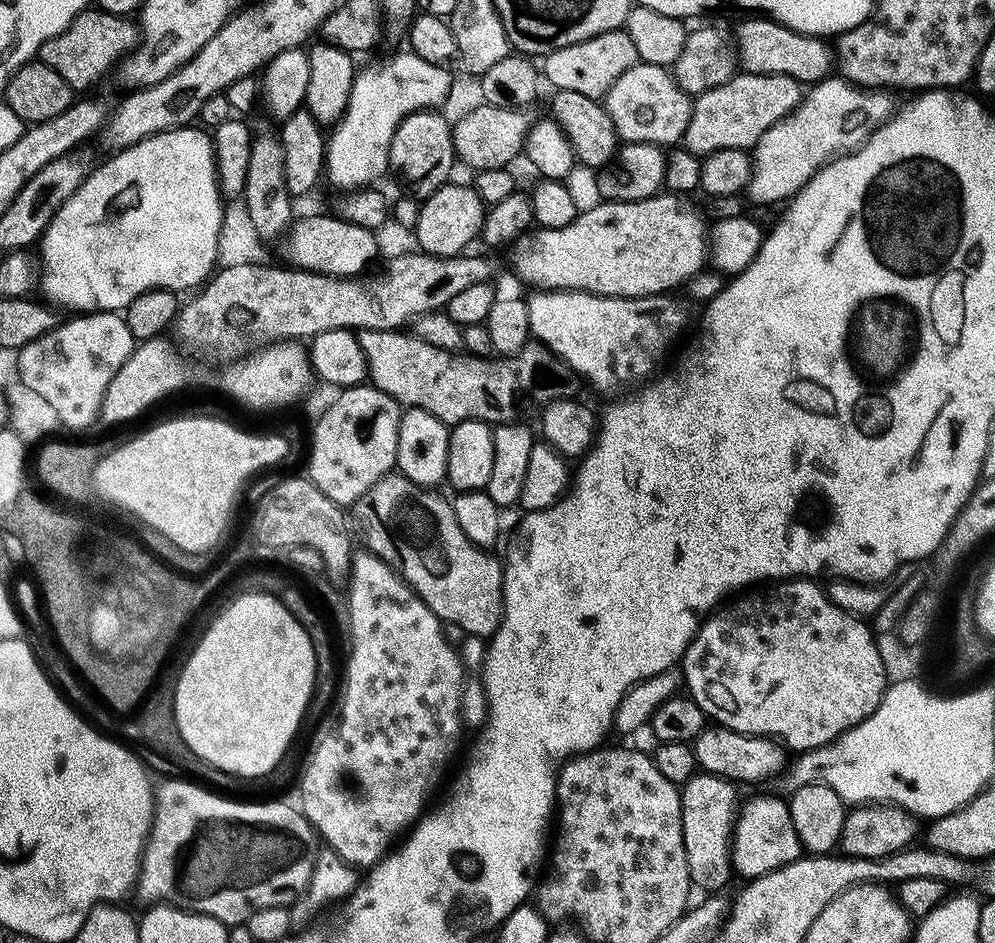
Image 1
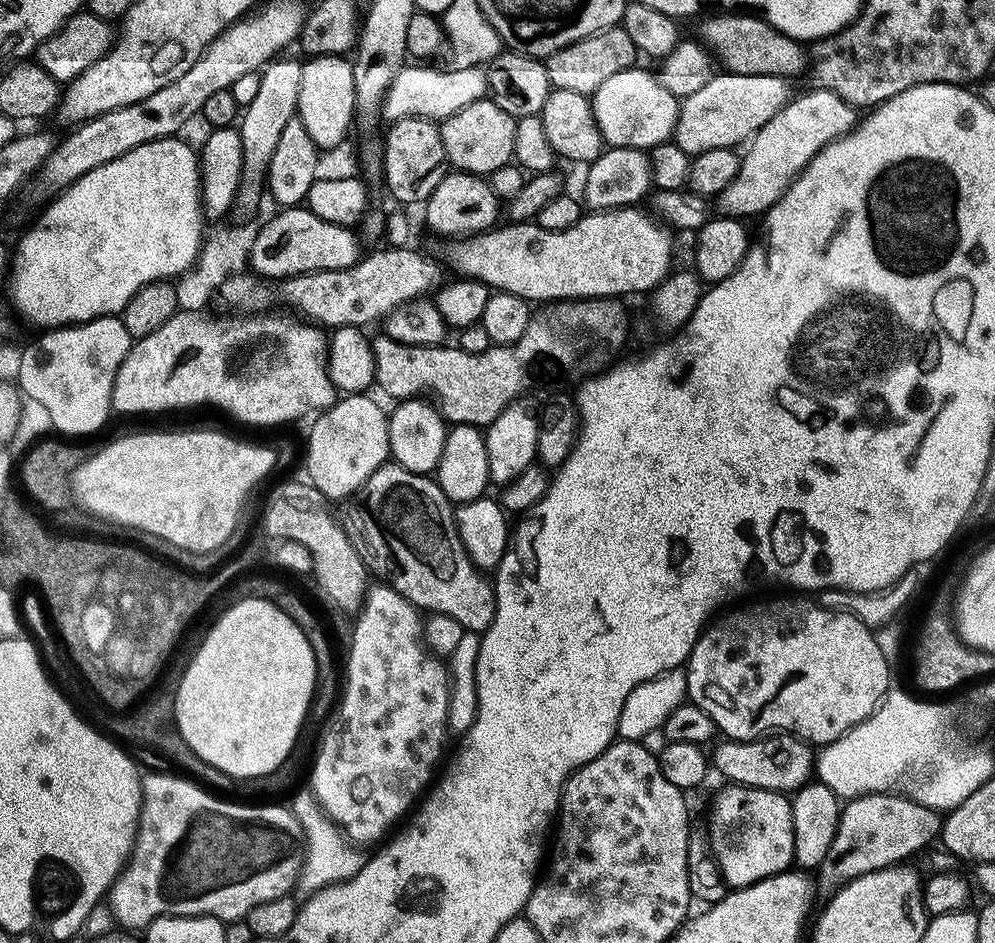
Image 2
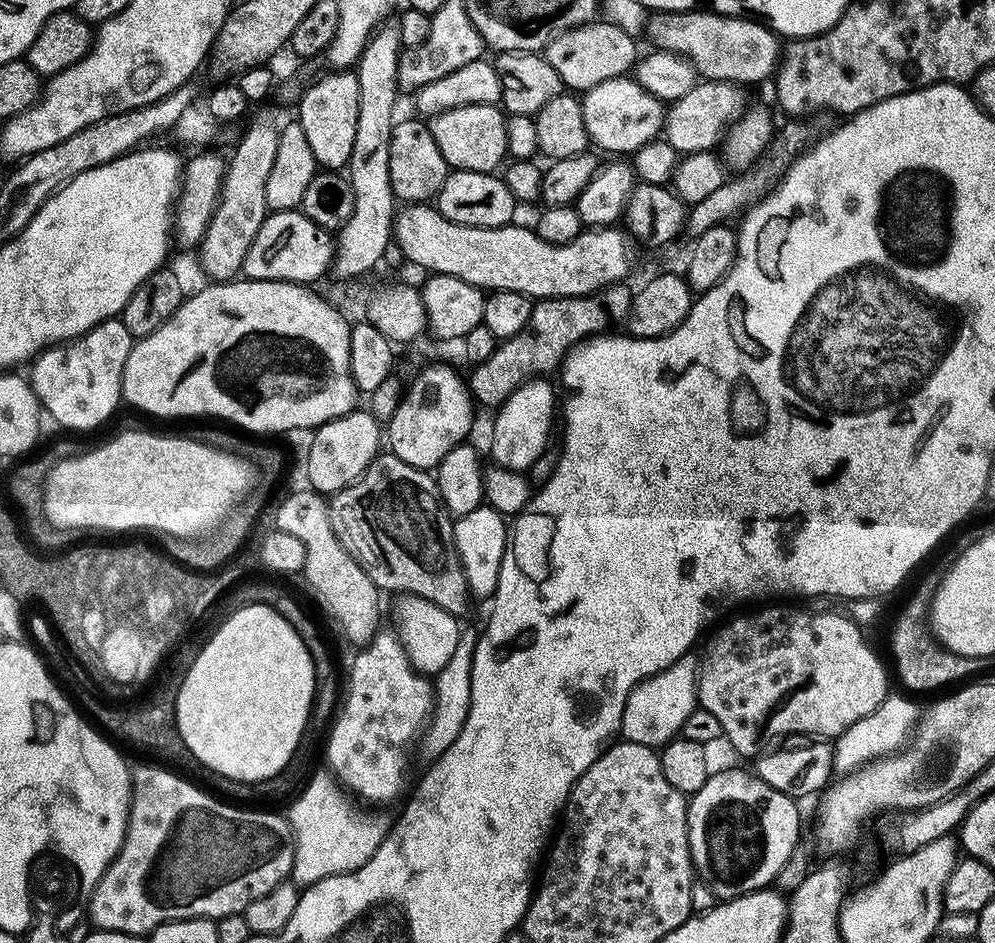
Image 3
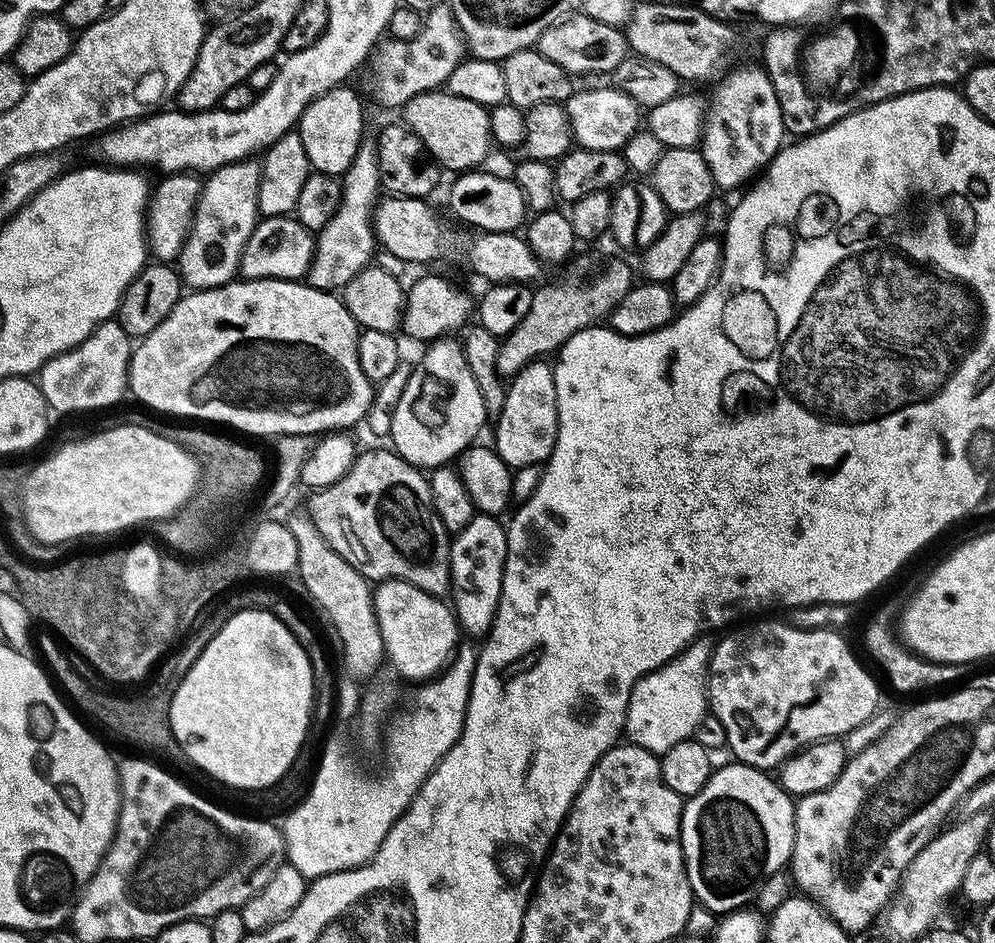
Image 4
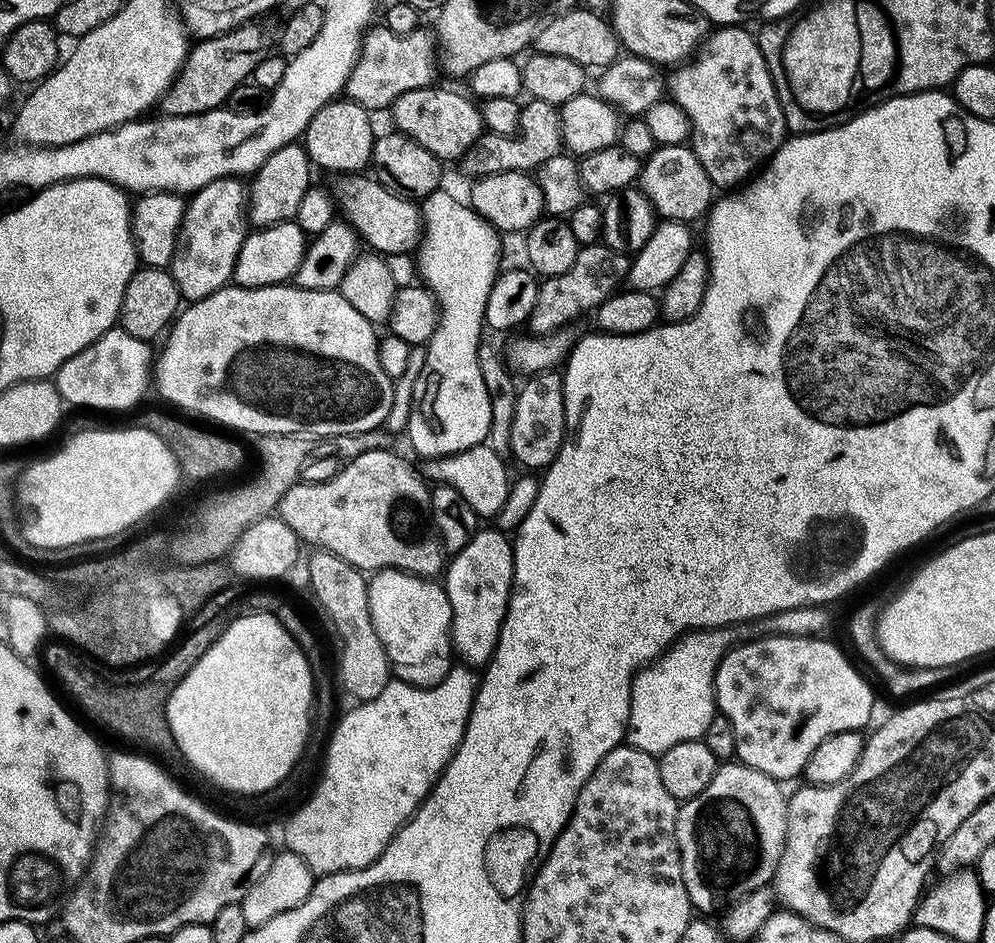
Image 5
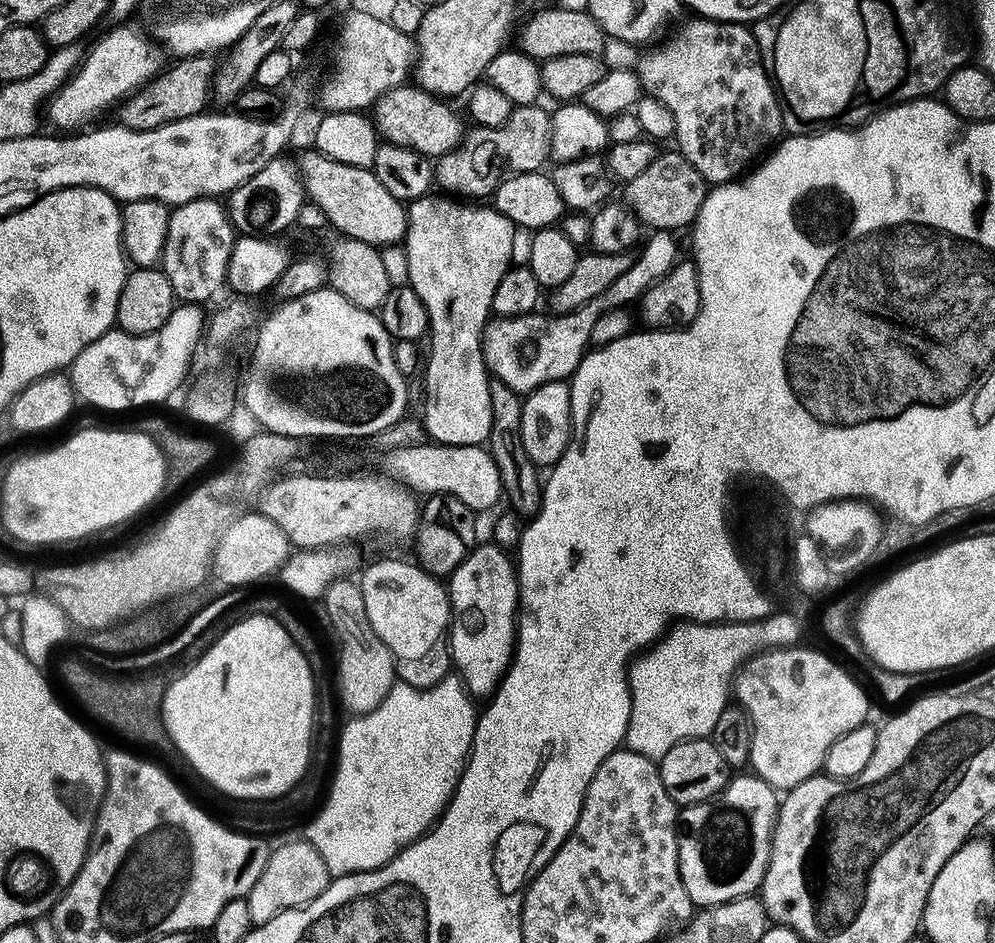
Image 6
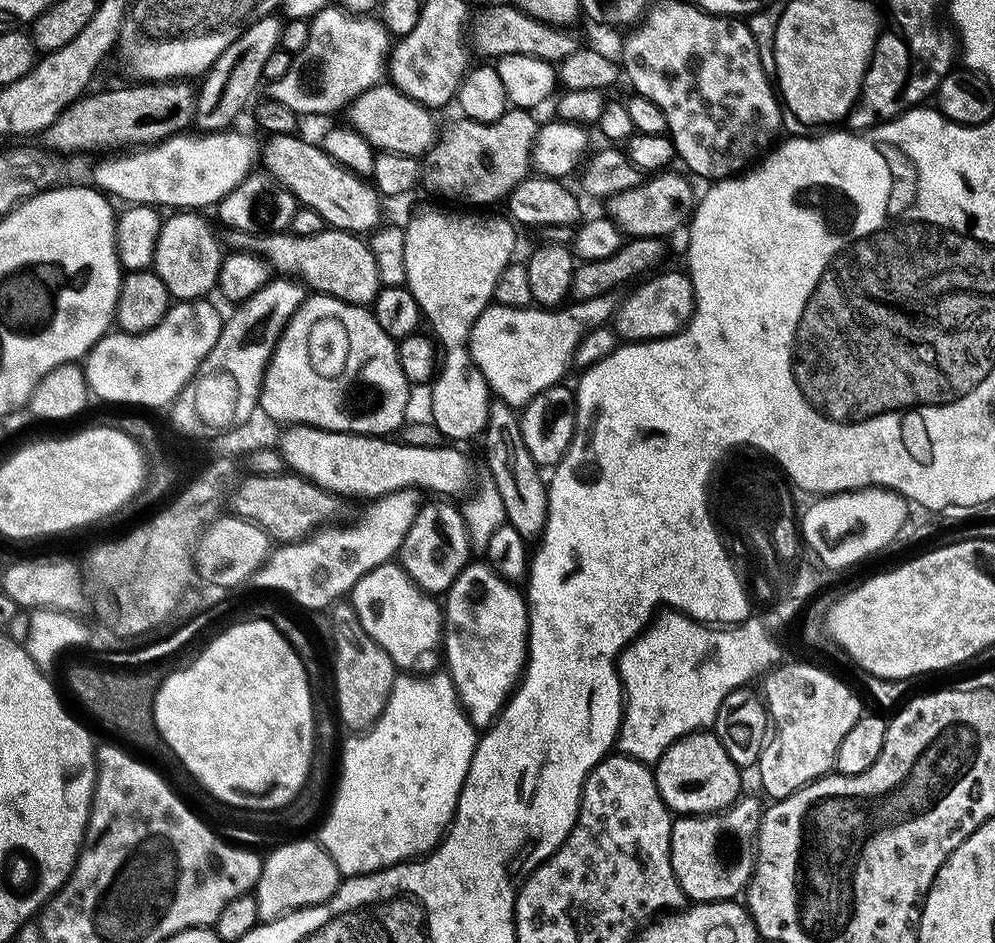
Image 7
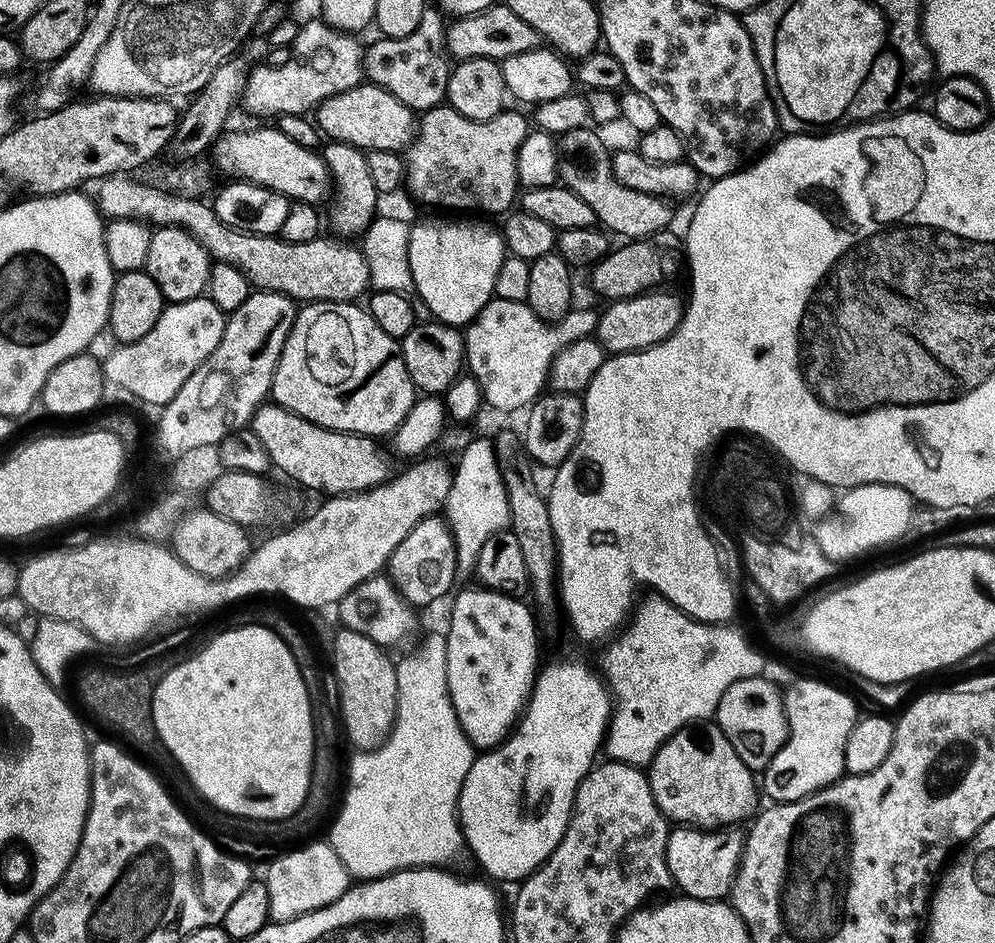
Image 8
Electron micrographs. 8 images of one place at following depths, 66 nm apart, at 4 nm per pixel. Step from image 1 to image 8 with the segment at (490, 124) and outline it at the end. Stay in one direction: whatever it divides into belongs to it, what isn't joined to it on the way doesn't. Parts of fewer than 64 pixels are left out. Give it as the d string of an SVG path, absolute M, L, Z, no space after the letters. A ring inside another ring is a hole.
M361 82L350 90L334 94L317 104L314 123L329 141L349 144L369 153L374 150L400 152L407 148L416 135L418 120L412 109L402 106L402 102L394 98L394 94L374 83Z

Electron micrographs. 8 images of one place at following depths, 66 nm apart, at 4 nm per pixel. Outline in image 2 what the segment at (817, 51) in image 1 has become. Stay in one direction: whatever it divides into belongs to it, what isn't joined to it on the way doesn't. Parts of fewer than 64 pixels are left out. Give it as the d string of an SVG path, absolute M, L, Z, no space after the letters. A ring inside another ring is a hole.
M720 14L724 16L712 16L709 20L701 19L699 43L703 44L713 57L718 61L719 67L726 72L734 74L746 74L747 76L782 76L793 78L806 68L806 48L793 36L782 34L767 20L756 14Z

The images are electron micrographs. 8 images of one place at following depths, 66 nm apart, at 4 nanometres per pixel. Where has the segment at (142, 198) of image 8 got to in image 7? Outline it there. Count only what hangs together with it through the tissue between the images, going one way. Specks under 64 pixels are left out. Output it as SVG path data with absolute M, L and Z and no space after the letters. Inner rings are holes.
M325 227L318 234L296 236L290 230L259 233L229 228L223 233L222 240L229 249L259 256L273 273L284 278L295 278L313 293L333 296L347 304L371 305L382 287L378 265L374 263L368 240L355 232Z

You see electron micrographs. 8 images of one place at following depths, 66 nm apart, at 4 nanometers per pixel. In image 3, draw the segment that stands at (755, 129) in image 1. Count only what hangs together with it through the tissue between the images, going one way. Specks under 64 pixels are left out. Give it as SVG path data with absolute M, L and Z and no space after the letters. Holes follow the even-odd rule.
M704 80L696 83L694 90L689 90L682 94L682 98L667 105L662 129L663 139L674 146L677 154L713 151L721 143L728 125L744 115L744 92L741 85L727 80Z

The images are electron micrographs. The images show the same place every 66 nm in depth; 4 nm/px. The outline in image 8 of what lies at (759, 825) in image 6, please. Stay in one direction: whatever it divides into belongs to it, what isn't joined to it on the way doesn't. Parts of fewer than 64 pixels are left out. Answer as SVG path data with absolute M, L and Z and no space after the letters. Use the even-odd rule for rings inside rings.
M676 826L669 831L668 841L666 842L666 854L664 857L666 858L666 866L670 870L670 874L672 875L672 883L675 887L679 889L681 893L685 896L693 896L695 900L724 900L725 897L729 895L732 891L732 883L734 882L734 878L736 877L736 871L738 870L738 866L740 865L740 856L744 852L744 836L738 834L736 837L731 836L731 831L728 830L705 830L702 828L694 828L691 826Z

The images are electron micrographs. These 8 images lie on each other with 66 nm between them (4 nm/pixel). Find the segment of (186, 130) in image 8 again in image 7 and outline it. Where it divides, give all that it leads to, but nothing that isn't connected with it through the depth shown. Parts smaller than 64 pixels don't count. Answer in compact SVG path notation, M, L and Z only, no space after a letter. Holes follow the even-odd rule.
M279 15L257 17L215 60L205 73L202 86L197 89L193 125L199 131L225 131L233 125L231 123L251 98L258 82L261 83L266 61L279 47L282 28L283 21Z

